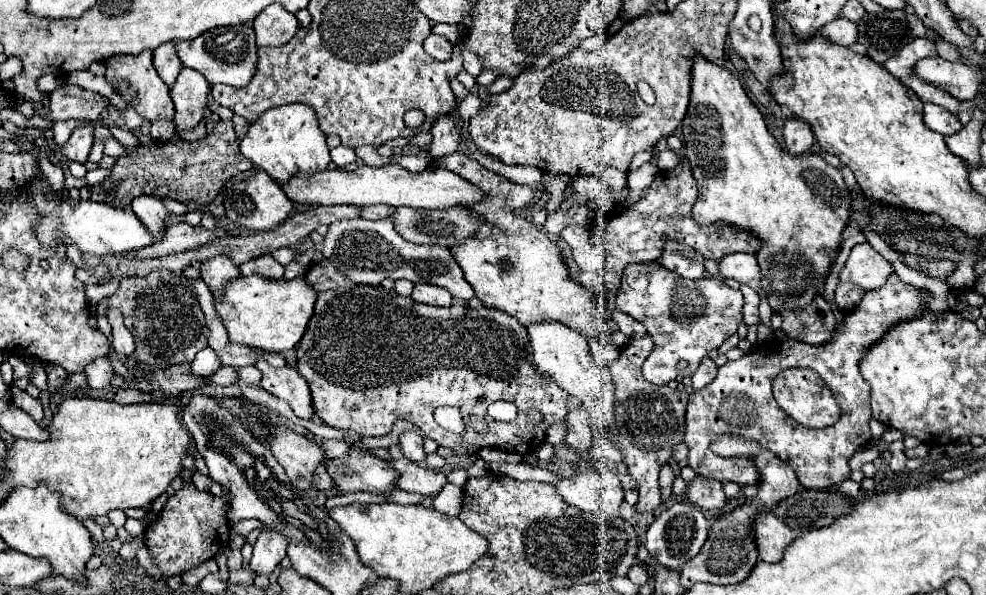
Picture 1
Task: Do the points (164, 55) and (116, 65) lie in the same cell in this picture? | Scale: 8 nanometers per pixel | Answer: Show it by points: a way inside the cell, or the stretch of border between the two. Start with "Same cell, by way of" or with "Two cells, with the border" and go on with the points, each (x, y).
Two cells, with the border (153, 51), (153, 66), (155, 67), (157, 74), (159, 74), (159, 76), (162, 78), (162, 81), (165, 82), (165, 84), (168, 87), (170, 87)

